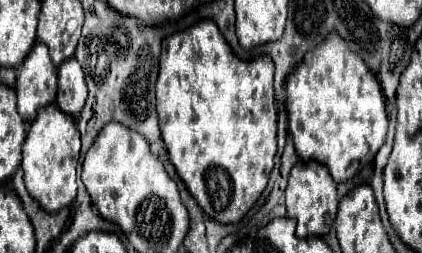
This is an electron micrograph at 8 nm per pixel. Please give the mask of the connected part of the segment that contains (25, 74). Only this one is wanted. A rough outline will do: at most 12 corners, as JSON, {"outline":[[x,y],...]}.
{"outline":[[36,42],[16,80],[18,112],[54,102],[58,70]]}

